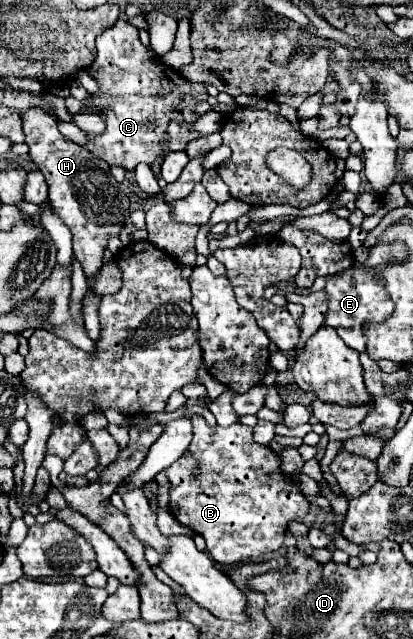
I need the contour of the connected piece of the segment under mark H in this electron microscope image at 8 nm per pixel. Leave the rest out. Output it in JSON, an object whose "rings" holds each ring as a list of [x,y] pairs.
{"rings":[[[30,109],[22,117],[24,135],[30,147],[30,161],[42,171],[50,187],[48,201],[56,215],[72,231],[74,257],[80,261],[86,279],[100,273],[104,265],[104,251],[110,237],[118,237],[130,217],[130,201],[110,173],[110,165],[88,153],[84,147],[68,141],[56,127],[56,119],[42,109]]]}

